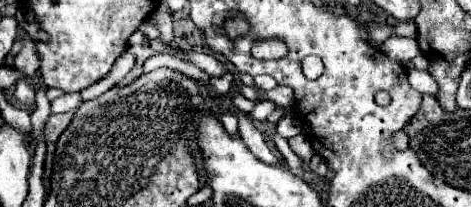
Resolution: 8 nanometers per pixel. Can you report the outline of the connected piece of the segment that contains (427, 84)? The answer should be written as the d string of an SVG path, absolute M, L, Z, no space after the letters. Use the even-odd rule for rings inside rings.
M408 69L408 83L420 91L420 93L430 93L434 95L436 91L436 81L426 73L426 71L416 71L416 69Z

